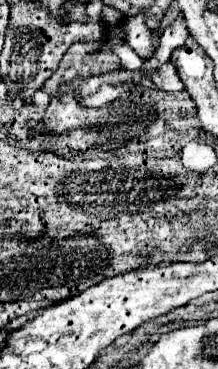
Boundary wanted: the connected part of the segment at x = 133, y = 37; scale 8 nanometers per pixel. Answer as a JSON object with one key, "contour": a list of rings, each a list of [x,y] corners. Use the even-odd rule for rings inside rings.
{"contour":[[[130,16],[124,20],[124,28],[128,32],[126,42],[128,46],[142,58],[150,58],[154,54],[154,42],[158,40],[158,30],[148,32],[148,26],[144,24],[144,16]]]}

